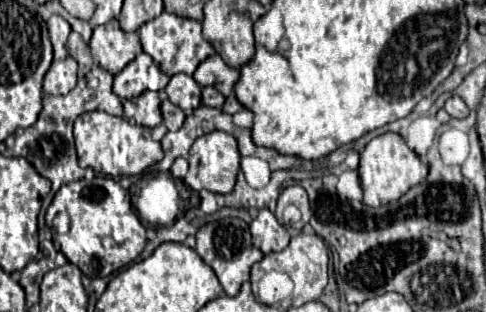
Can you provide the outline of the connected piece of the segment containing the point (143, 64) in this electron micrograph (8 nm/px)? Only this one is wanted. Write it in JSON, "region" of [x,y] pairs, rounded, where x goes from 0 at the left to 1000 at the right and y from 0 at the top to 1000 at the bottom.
{"region":[[[292,167],[251,231],[235,244],[235,295],[247,314],[267,321],[288,308],[296,288],[337,288],[346,256],[350,250],[333,237],[329,212],[300,167]]]}

